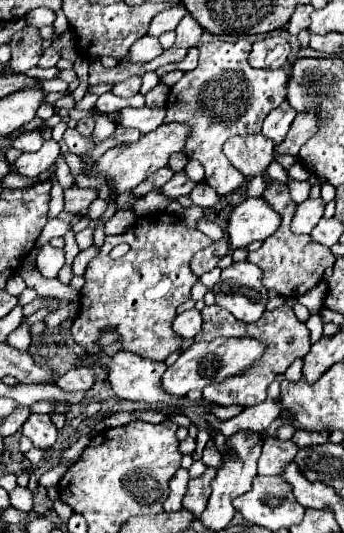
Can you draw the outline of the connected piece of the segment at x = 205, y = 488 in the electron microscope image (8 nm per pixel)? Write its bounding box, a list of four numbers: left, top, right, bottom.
[183,469,215,517]

